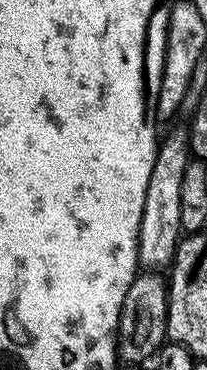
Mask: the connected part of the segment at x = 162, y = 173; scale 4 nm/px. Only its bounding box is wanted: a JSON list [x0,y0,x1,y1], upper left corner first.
[137,127,191,270]

